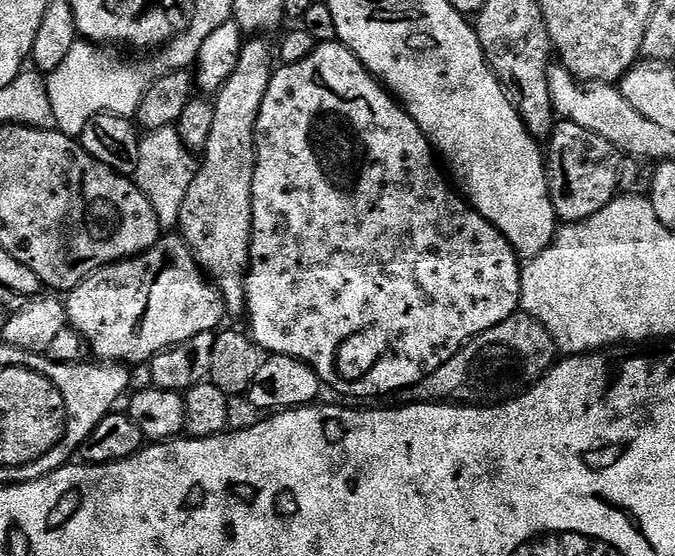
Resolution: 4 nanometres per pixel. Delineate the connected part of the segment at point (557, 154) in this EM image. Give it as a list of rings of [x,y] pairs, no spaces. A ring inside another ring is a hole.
[[[564,118],[553,128],[547,144],[548,193],[557,221],[583,224],[586,218],[598,214],[598,210],[616,199],[620,187],[622,156],[610,142],[606,142],[606,138],[586,130],[586,126],[578,126],[574,121]]]

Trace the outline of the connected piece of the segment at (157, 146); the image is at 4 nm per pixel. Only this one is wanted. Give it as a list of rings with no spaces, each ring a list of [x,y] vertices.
[[[175,127],[147,133],[141,139],[134,179],[136,185],[146,194],[147,200],[154,207],[161,231],[170,232],[179,225],[182,204],[185,202],[186,192],[196,176],[197,167],[195,157],[181,142]]]

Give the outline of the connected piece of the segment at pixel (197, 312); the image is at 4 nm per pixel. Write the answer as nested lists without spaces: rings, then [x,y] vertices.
[[[179,234],[161,235],[160,241],[140,256],[99,268],[67,293],[66,307],[69,325],[82,337],[87,351],[91,355],[93,352],[97,361],[125,366],[147,365],[168,348],[198,338],[203,332],[216,332],[221,327],[219,324],[226,320],[220,291],[201,272],[192,251],[184,245],[184,238]]]

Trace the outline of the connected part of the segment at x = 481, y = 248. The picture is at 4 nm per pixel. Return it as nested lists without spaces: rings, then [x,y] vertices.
[[[339,42],[317,44],[310,58],[273,71],[256,123],[252,237],[246,278],[247,327],[259,348],[274,356],[289,356],[306,362],[318,374],[321,385],[328,387],[329,384],[344,396],[388,396],[403,388],[415,388],[418,382],[434,374],[438,366],[450,362],[469,340],[521,311],[521,257],[516,255],[508,239],[454,190],[446,176],[444,181],[435,159],[432,145],[422,134],[418,122],[410,118],[408,109],[397,103],[392,93],[364,69],[364,63],[346,45]]]

